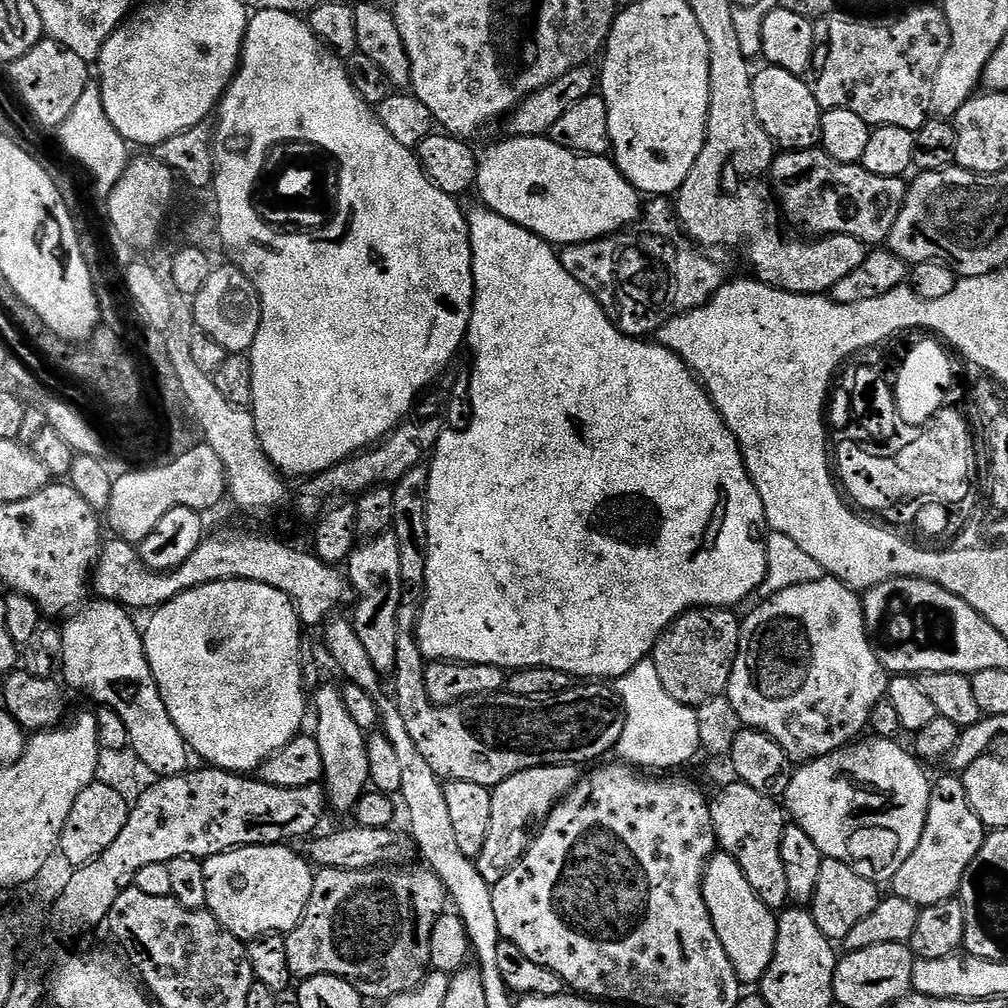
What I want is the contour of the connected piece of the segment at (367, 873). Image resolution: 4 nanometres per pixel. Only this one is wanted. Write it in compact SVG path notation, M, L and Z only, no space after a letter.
M424 866L416 867L319 869L314 875L314 890L310 894L310 902L300 921L286 936L286 958L290 962L292 977L302 981L318 974L341 976L366 992L368 988L367 995L372 995L380 1002L417 988L433 967L430 934L434 934L437 918L445 915L447 908L444 907L449 907L450 897L443 882L433 871Z

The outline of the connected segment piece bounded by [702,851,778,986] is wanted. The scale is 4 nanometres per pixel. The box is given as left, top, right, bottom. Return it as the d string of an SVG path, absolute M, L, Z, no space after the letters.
M717 851L704 868L702 894L718 934L718 942L722 942L726 958L730 958L730 966L734 966L734 974L738 974L741 985L759 985L774 958L774 946L778 938L777 913L767 908L758 894L754 894L754 886L750 886L750 882L746 882L746 874L742 874L742 866L738 866L738 862L734 862L734 858L725 852Z

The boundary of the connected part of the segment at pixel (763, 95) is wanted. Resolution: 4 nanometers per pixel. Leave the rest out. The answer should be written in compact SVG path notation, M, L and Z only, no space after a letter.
M764 66L761 72L759 69L753 75L752 85L758 122L762 122L766 134L770 134L773 145L784 150L799 150L820 144L822 109L818 106L818 98L814 98L811 83L805 77L790 74L790 70Z

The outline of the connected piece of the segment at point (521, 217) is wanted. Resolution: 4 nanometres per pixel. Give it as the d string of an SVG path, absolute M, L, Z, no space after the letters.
M512 136L508 140L500 140L493 148L488 148L479 157L480 165L478 166L478 174L476 175L475 191L480 192L483 207L489 212L496 212L502 218L510 218L510 222L514 222L518 226L522 226L526 230L530 230L534 234L538 234L542 239L547 240L553 246L563 246L566 244L581 244L582 242L590 242L591 240L601 240L603 236L613 236L615 232L623 232L629 226L637 223L638 217L641 215L642 204L640 208L641 193L636 191L636 187L620 173L620 169L608 156L580 156L576 152L566 150L562 146L558 146L548 136Z

